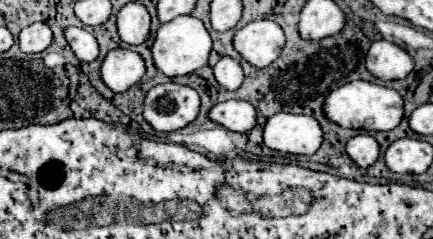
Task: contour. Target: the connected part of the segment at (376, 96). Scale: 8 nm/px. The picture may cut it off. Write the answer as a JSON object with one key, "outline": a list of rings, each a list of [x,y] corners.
{"outline":[[[348,82],[348,84],[332,90],[326,96],[322,110],[330,122],[334,122],[342,128],[384,132],[384,130],[392,130],[400,124],[400,120],[404,116],[404,102],[402,102],[400,94],[392,88],[378,86],[372,82]]]}

